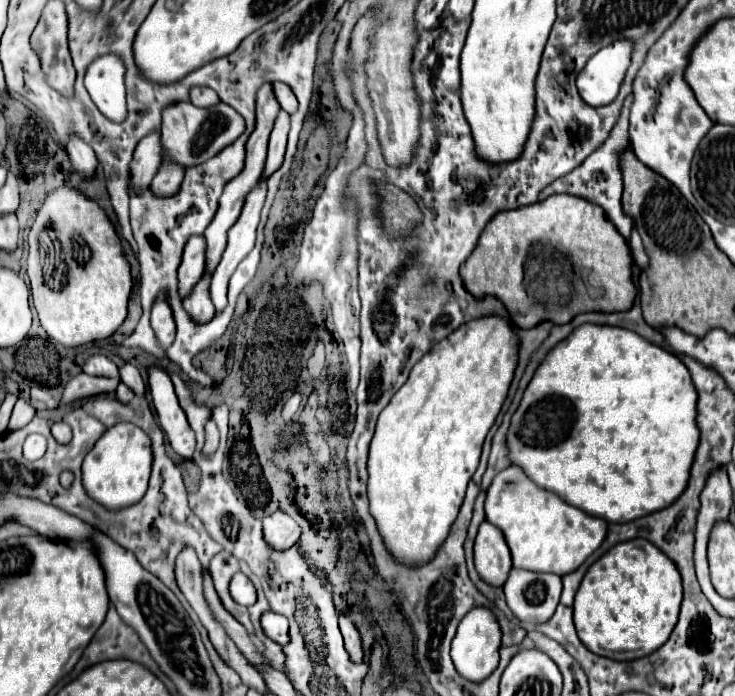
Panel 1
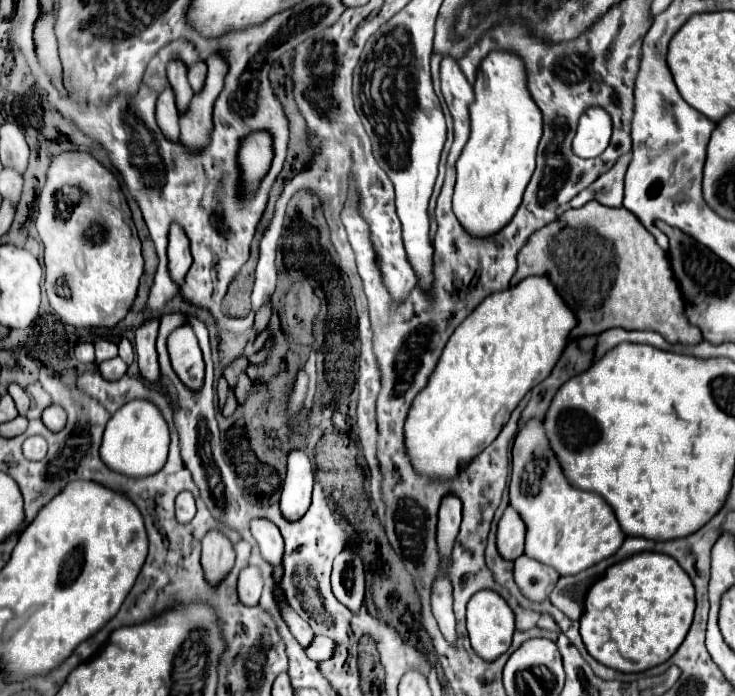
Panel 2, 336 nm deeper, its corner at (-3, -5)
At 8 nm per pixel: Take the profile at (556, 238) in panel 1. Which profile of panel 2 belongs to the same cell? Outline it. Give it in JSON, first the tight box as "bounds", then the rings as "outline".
{"bounds":[511,201,703,345],"outline":[[[589,201],[579,209],[565,211],[559,219],[529,237],[517,255],[517,263],[511,287],[531,275],[547,277],[577,317],[577,327],[569,333],[573,339],[621,327],[657,331],[669,343],[697,345],[703,341],[701,331],[691,327],[683,313],[683,297],[673,277],[667,253],[625,207],[613,209]]]}

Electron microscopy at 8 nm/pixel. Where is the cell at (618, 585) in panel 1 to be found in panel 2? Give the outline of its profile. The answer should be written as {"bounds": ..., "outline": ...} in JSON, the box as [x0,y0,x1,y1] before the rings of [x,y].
{"bounds":[581,551,695,673],"outline":[[[643,551],[611,565],[605,575],[589,589],[585,597],[585,611],[581,615],[581,637],[589,655],[605,667],[613,667],[623,673],[641,673],[665,663],[677,651],[691,627],[693,611],[695,589],[689,575],[673,557]]]}

